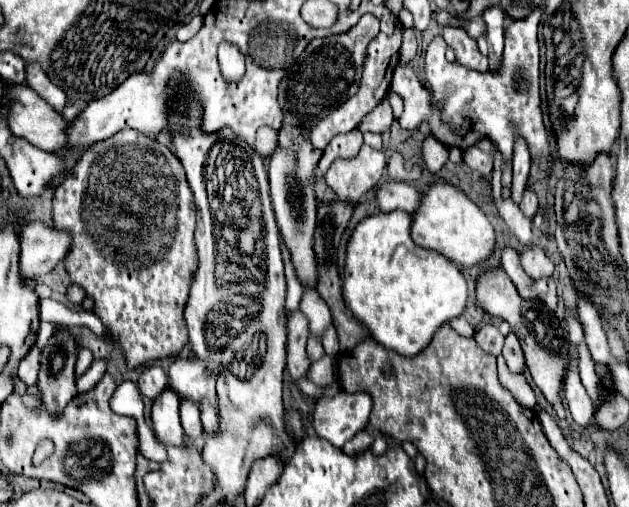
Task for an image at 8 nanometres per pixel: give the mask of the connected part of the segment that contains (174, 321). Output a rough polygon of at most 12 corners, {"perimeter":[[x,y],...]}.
{"perimeter":[[120,130],[54,192],[64,268],[126,368],[188,344],[196,206]]}

